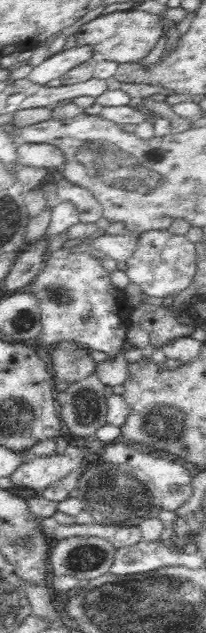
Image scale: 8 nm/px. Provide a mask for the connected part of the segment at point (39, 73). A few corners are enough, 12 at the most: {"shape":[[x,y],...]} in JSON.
{"shape":[[85,45],[55,53],[28,75],[44,85],[98,57]]}

